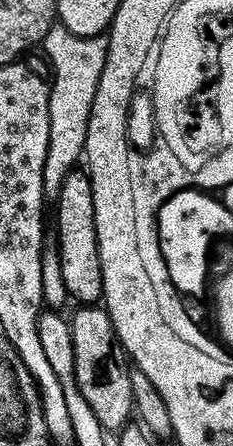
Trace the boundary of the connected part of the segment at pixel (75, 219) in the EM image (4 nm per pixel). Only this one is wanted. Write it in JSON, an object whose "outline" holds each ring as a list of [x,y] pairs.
{"outline":[[[73,170],[66,174],[62,182],[60,197],[54,201],[56,208],[56,240],[60,243],[58,255],[64,291],[72,296],[80,306],[96,306],[104,299],[102,282],[102,262],[98,250],[98,234],[94,222],[94,194],[92,179],[87,171]]]}

